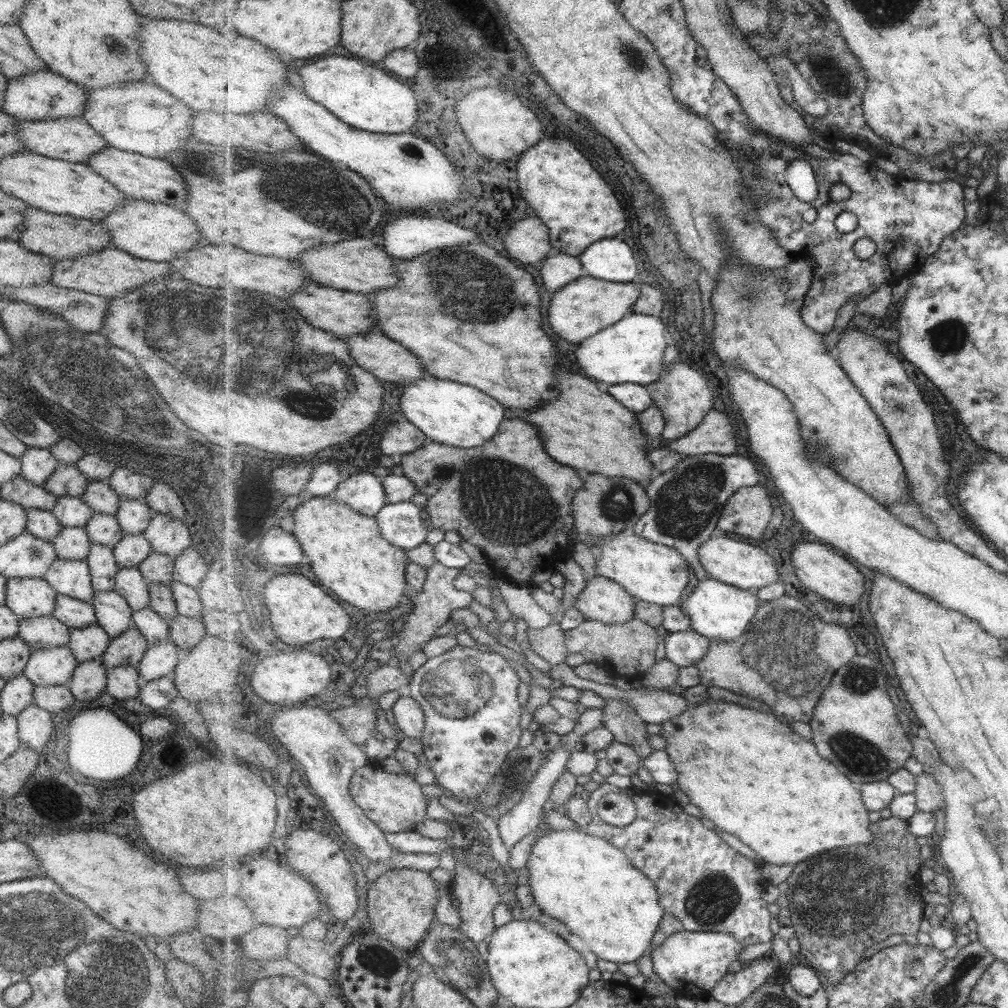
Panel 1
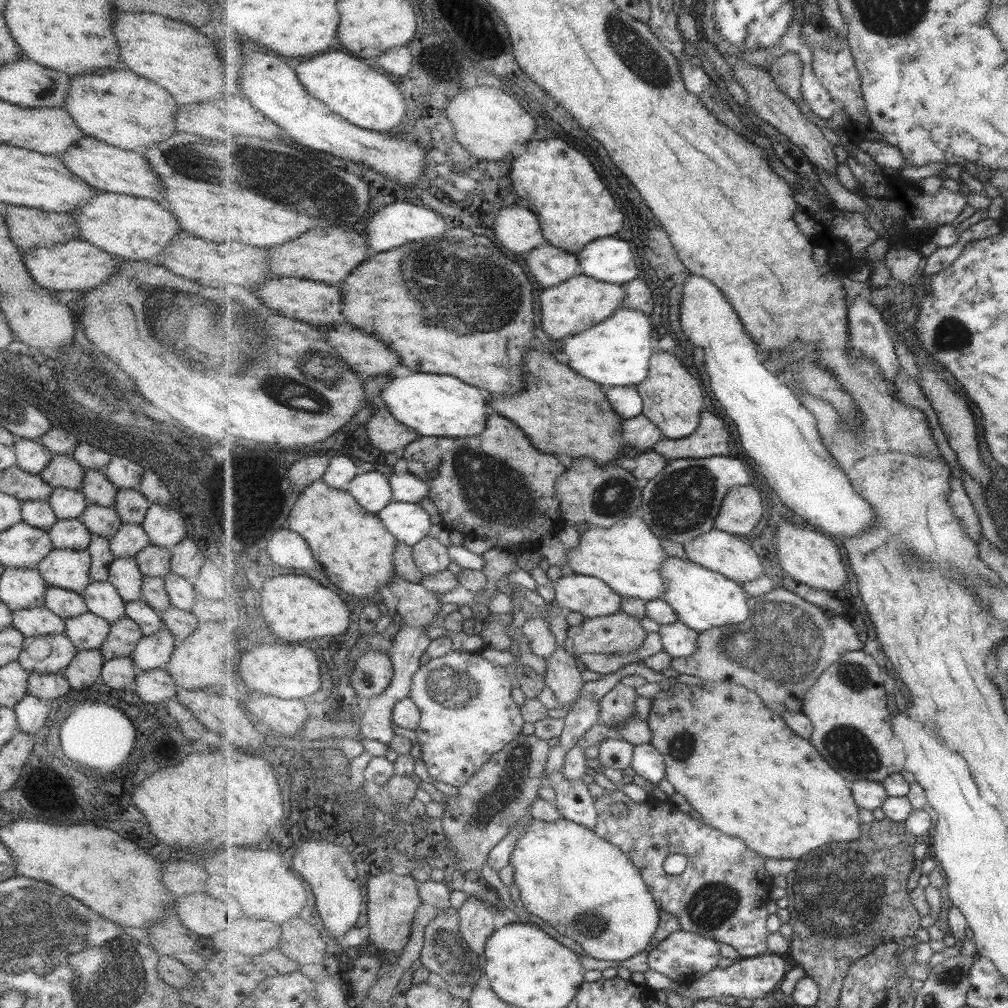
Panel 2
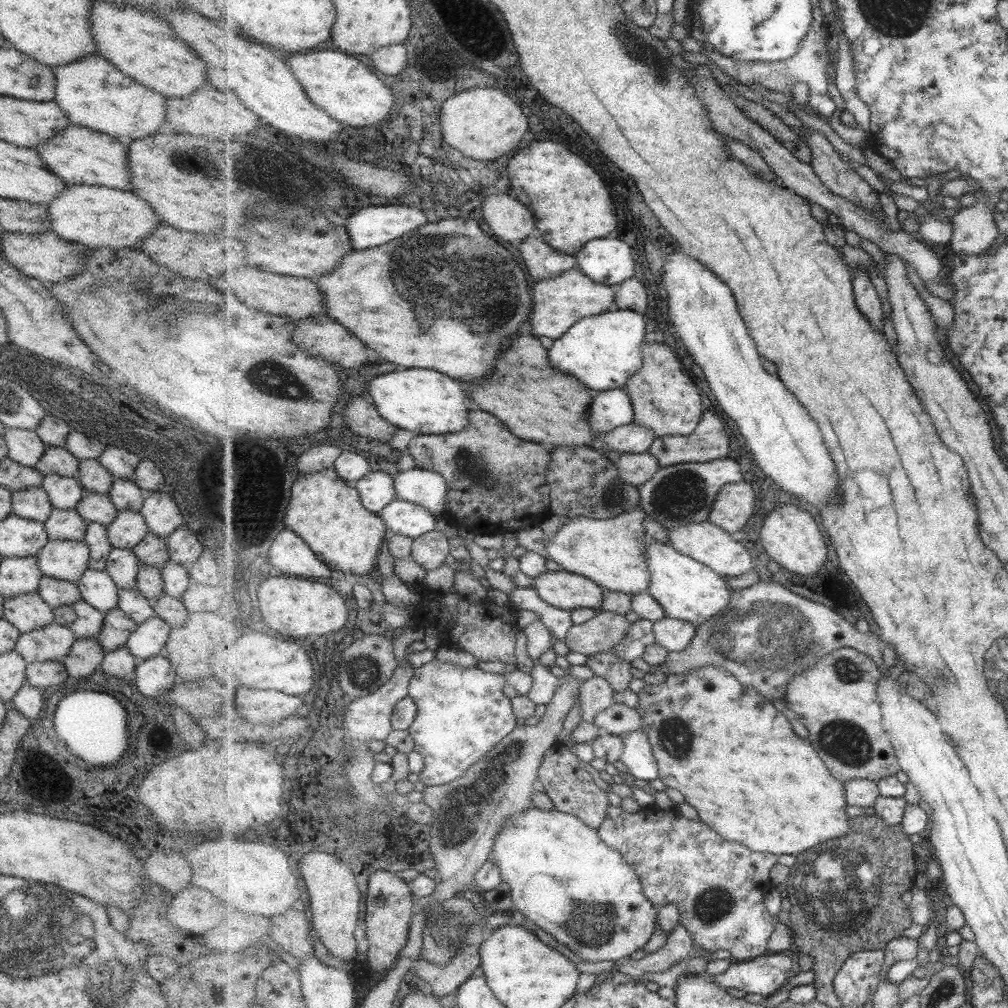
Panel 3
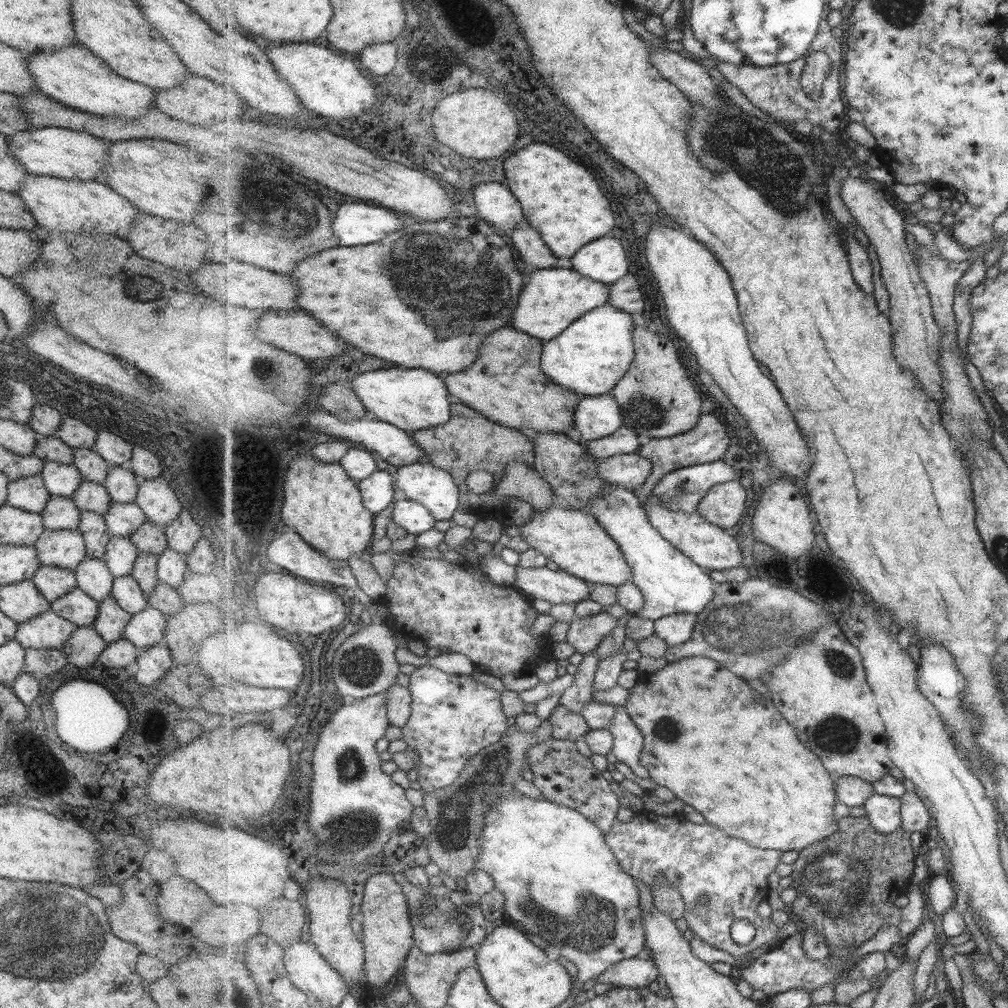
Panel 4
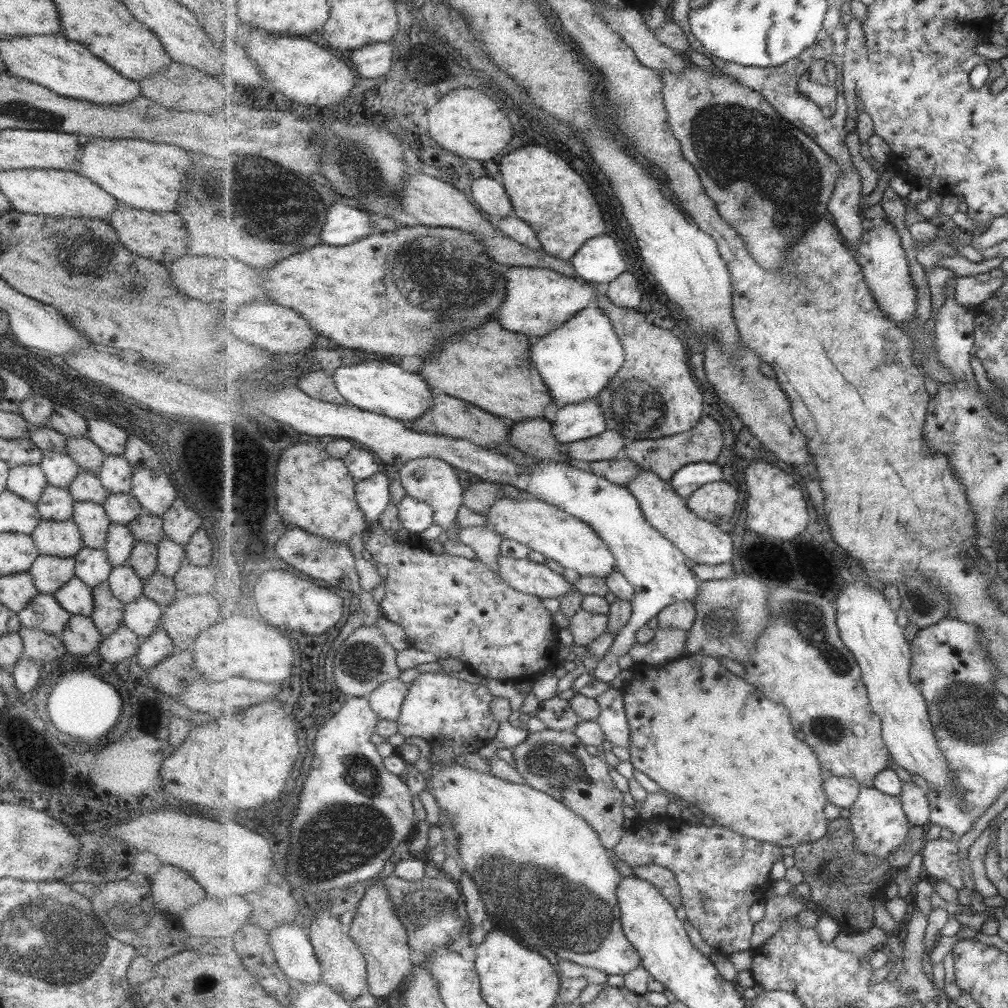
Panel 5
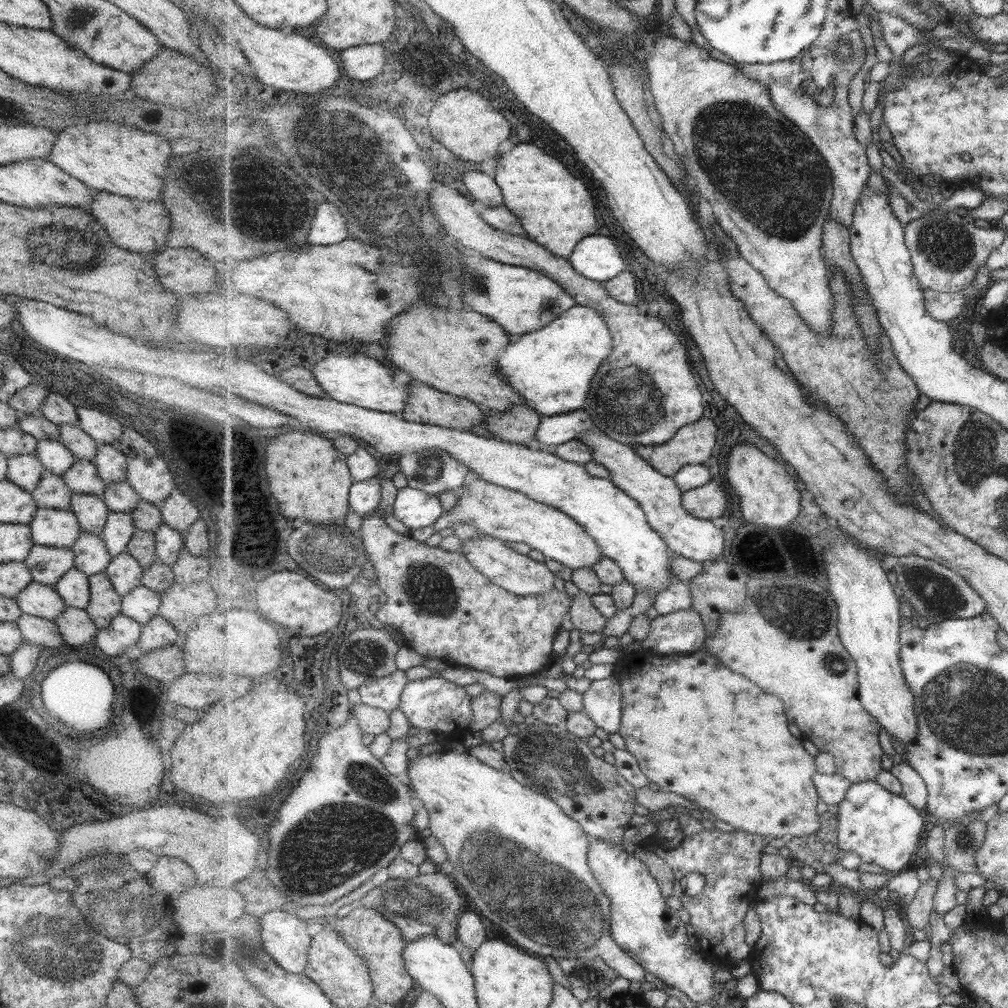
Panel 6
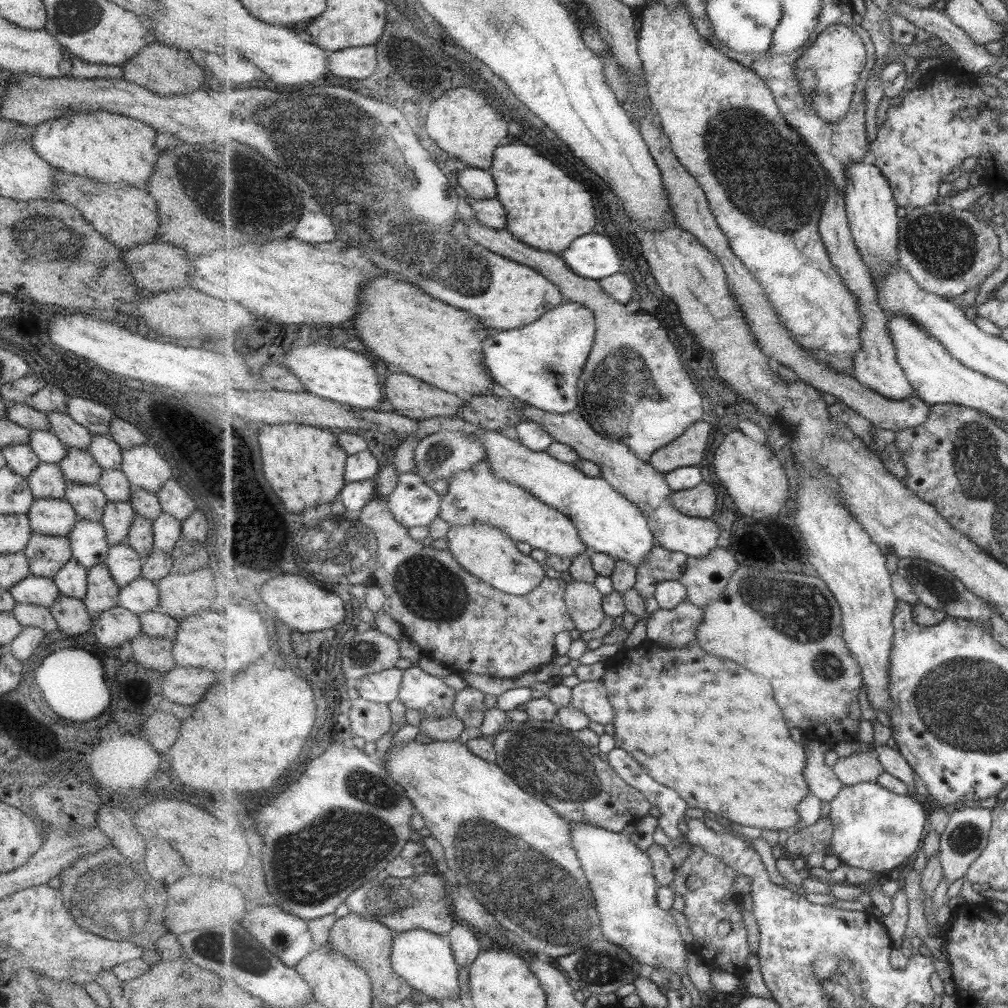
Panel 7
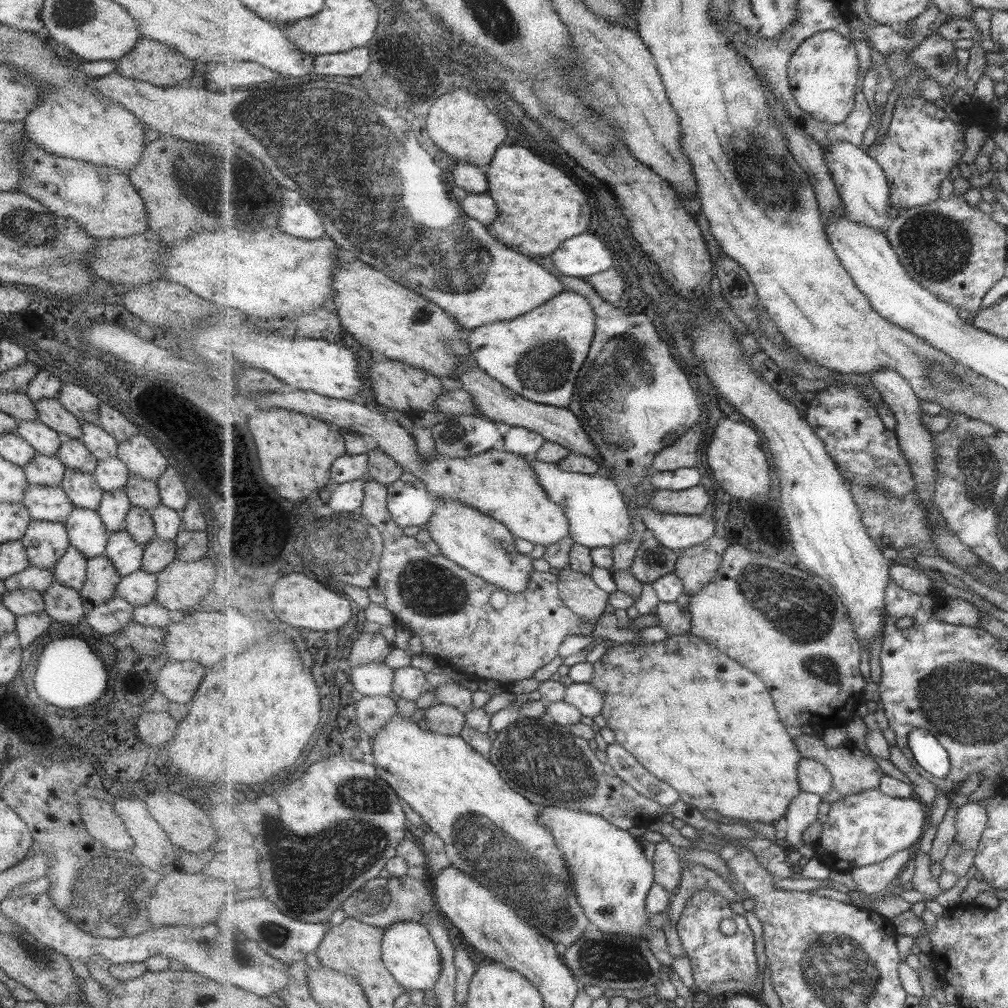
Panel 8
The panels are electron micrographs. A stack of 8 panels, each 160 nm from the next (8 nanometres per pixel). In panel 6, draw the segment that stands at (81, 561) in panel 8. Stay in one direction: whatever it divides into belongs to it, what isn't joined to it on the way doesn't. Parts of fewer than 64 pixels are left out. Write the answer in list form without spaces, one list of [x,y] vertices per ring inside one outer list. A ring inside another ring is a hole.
[[[74,566],[57,580],[53,590],[61,597],[65,607],[87,609],[89,603],[88,577]]]

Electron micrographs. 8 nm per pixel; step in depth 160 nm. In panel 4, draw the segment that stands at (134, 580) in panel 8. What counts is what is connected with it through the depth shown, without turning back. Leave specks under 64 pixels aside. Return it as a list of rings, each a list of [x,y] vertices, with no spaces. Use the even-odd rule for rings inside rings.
[[[147,606],[143,611],[130,616],[122,638],[133,644],[139,651],[158,644],[163,641],[165,618],[165,614]]]

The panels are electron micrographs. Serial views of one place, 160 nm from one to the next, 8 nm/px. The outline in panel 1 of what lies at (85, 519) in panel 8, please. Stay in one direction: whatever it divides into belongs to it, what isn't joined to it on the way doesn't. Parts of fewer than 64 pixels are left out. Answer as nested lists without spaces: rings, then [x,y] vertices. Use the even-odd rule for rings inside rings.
[[[114,591],[94,592],[89,603],[94,609],[96,624],[113,639],[128,628],[134,628],[131,608]]]

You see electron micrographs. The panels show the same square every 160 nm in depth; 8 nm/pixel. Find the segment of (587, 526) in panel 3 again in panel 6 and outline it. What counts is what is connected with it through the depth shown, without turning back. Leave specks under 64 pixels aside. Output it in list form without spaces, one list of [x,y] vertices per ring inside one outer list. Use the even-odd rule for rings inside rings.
[[[480,477],[470,485],[463,486],[459,492],[459,504],[442,514],[434,524],[436,532],[450,528],[453,523],[469,523],[482,533],[499,540],[529,544],[533,550],[542,552],[548,559],[565,564],[573,571],[591,568],[605,557],[600,544],[582,524],[566,512],[533,500],[525,493],[487,482]]]

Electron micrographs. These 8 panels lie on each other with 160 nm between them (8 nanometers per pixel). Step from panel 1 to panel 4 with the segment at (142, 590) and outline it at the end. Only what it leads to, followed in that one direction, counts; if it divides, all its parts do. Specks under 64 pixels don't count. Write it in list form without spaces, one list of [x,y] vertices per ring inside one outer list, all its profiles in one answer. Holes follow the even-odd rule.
[[[111,536],[101,559],[111,576],[119,578],[130,575],[138,553],[129,538]]]

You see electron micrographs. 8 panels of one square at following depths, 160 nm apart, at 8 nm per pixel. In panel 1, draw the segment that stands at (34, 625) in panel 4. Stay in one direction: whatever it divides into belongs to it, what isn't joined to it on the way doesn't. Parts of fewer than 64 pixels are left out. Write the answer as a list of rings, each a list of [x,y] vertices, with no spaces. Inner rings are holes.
[[[53,647],[31,651],[23,676],[34,686],[65,684],[71,678],[78,662],[68,647]]]

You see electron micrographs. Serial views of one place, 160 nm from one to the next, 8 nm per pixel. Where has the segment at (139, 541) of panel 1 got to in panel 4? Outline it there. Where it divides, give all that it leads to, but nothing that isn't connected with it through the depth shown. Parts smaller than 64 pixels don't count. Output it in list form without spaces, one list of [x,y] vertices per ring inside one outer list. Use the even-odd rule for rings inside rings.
[[[113,502],[102,516],[110,536],[129,538],[146,521],[143,511],[134,503]]]

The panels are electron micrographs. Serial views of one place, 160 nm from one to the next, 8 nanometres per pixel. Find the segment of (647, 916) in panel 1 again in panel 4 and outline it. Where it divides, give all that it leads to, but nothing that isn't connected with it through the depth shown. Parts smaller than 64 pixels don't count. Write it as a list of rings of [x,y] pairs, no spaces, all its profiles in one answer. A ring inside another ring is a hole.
[[[508,792],[508,794],[502,794],[502,796],[492,796],[492,794],[484,794],[492,804],[492,808],[488,814],[486,814],[486,822],[484,822],[484,835],[482,836],[482,856],[478,860],[477,869],[481,868],[486,870],[495,880],[495,889],[501,890],[507,897],[507,914],[513,918],[515,924],[521,924],[523,928],[531,930],[533,934],[539,934],[543,936],[545,940],[557,944],[557,948],[560,950],[561,957],[570,958],[580,970],[589,971],[589,974],[579,974],[581,980],[575,978],[575,988],[589,982],[591,978],[595,978],[597,975],[603,974],[609,968],[618,965],[622,960],[632,959],[637,957],[638,954],[643,952],[643,948],[646,947],[647,931],[642,919],[641,911],[641,894],[639,894],[639,888],[635,884],[634,876],[628,873],[620,860],[615,856],[614,850],[607,844],[606,835],[603,829],[599,828],[594,821],[589,820],[586,816],[583,816],[582,812],[579,812],[573,808],[563,806],[561,804],[555,804],[549,799],[544,798],[539,800],[538,798],[531,798],[525,796],[521,792]]]

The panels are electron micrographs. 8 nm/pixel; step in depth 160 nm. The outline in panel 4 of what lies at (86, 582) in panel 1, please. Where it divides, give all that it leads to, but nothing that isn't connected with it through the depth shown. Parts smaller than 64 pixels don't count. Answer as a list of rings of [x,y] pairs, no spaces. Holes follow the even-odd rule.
[[[44,529],[33,547],[41,566],[56,566],[74,571],[85,559],[84,540],[78,530]]]

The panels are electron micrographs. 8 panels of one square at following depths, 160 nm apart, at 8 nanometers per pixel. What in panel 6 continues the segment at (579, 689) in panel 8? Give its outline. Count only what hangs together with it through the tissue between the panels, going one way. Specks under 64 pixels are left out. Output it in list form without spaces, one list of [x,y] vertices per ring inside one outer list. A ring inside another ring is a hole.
[[[611,673],[605,680],[592,681],[591,687],[584,693],[585,713],[589,715],[607,734],[620,734],[623,714],[623,693],[620,678]]]

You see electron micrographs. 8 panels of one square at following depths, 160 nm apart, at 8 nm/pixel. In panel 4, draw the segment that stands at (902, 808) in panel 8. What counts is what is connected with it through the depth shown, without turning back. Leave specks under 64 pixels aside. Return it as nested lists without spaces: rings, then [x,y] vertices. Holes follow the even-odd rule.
[[[874,793],[865,804],[865,815],[882,833],[895,832],[902,827],[902,800]]]

